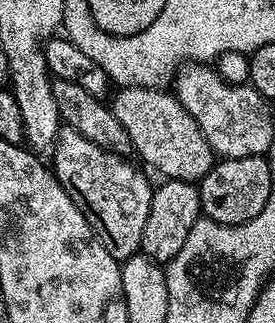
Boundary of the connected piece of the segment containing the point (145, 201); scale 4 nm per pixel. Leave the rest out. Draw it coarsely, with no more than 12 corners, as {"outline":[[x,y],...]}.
{"outline":[[63,125],[54,175],[101,247],[140,252],[144,170]]}

